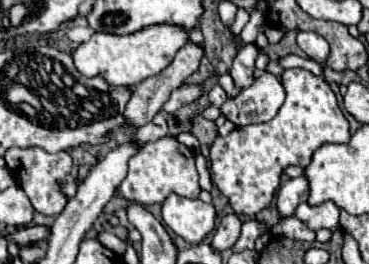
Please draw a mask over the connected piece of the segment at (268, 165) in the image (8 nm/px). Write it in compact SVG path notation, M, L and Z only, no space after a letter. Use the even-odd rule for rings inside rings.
M290 68L282 76L282 86L286 100L270 122L236 128L226 138L216 136L210 146L212 182L230 200L238 216L254 216L270 206L286 166L296 164L304 168L322 144L344 144L350 140L348 122L322 76L314 76L302 68Z

